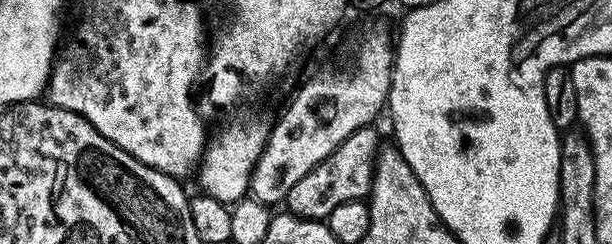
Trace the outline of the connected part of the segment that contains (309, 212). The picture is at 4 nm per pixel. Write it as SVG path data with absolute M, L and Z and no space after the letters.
M371 125L356 129L348 141L340 141L340 145L316 169L308 169L292 189L288 189L284 207L289 214L299 215L301 219L317 219L325 221L344 201L365 200L372 189L374 180L374 161L380 150L377 126Z

